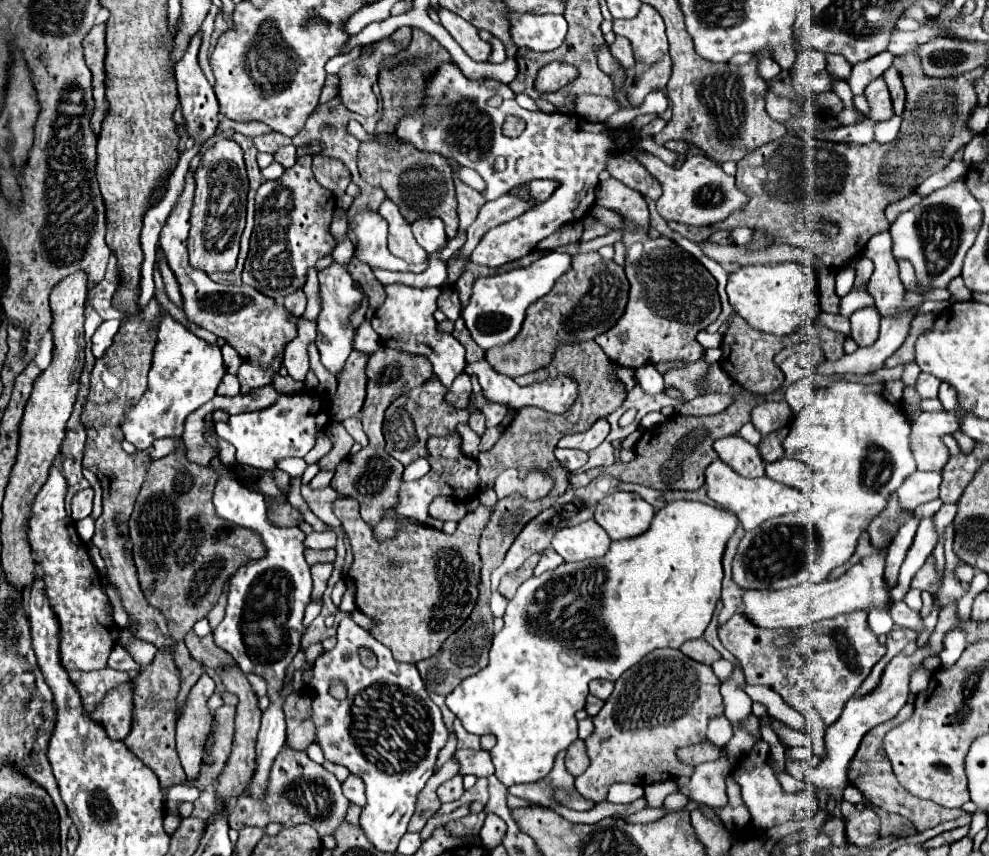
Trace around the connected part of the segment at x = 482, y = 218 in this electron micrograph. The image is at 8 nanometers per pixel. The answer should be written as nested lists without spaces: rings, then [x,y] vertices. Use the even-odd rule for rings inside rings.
[[[504,194],[504,196],[500,196],[500,198],[492,200],[492,202],[486,202],[486,204],[482,206],[482,210],[480,210],[476,222],[468,228],[468,240],[466,240],[466,244],[464,244],[458,252],[454,252],[454,256],[456,256],[456,258],[462,258],[462,260],[464,260],[464,258],[470,258],[472,250],[476,248],[476,244],[480,242],[480,238],[482,238],[490,228],[500,226],[500,224],[504,224],[504,222],[510,222],[512,218],[516,218],[516,216],[524,214],[526,210],[530,210],[532,206],[534,206],[534,204],[522,202],[522,200],[518,200],[518,198],[510,196],[510,194]]]

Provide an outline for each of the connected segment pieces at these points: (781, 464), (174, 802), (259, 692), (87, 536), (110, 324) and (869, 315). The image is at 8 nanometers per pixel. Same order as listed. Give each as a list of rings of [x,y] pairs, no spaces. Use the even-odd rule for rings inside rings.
[[[790,458],[766,464],[766,476],[798,490],[810,490],[814,484],[812,470],[800,460],[790,460]]]
[[[172,786],[166,792],[166,812],[168,814],[178,814],[178,804],[182,802],[194,802],[200,796],[200,790],[196,786]]]
[[[248,674],[247,679],[257,697],[263,697],[267,695],[267,684],[263,678],[256,676],[256,674]]]
[[[89,516],[76,523],[76,531],[83,542],[91,541],[95,532],[95,521]]]
[[[117,319],[103,322],[93,335],[92,353],[98,359],[104,355],[104,352],[112,345],[113,338],[119,330],[121,321]]]
[[[862,308],[850,316],[852,332],[850,338],[858,346],[872,346],[878,338],[878,320],[880,314],[876,308]]]

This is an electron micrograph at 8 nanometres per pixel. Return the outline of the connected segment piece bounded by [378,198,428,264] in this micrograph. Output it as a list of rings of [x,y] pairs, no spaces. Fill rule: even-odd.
[[[384,198],[380,204],[378,214],[388,222],[390,232],[388,232],[388,250],[406,260],[406,262],[424,262],[428,258],[428,254],[424,254],[424,248],[418,246],[414,234],[410,232],[410,224],[402,218],[402,214],[398,212],[398,206],[390,200]]]

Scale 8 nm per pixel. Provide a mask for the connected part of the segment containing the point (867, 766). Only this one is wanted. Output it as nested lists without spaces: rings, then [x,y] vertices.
[[[908,702],[908,704],[898,712],[896,718],[892,718],[892,720],[888,720],[888,722],[876,726],[874,730],[870,730],[870,732],[862,738],[860,748],[858,748],[856,756],[852,758],[852,762],[850,762],[850,766],[848,766],[848,780],[850,780],[852,786],[856,786],[856,788],[862,792],[864,800],[870,802],[872,806],[882,808],[882,810],[892,812],[892,814],[900,814],[900,816],[908,818],[914,826],[920,826],[920,830],[926,830],[926,828],[938,826],[940,822],[960,818],[960,816],[964,816],[966,812],[964,812],[964,810],[958,810],[958,808],[956,808],[956,810],[942,808],[942,806],[938,806],[938,804],[934,804],[934,802],[930,802],[930,800],[916,798],[916,796],[912,796],[908,790],[904,790],[904,788],[900,786],[900,782],[896,780],[896,776],[894,776],[894,772],[892,772],[892,766],[890,766],[890,762],[888,762],[888,758],[886,758],[886,754],[884,754],[884,750],[882,750],[882,738],[884,738],[884,734],[886,734],[888,730],[892,730],[894,726],[906,722],[906,720],[912,716],[912,710],[914,710],[914,704]]]

